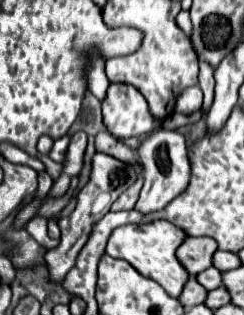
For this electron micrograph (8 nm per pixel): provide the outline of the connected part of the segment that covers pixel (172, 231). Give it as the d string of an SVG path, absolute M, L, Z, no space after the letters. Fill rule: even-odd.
M157 219L147 225L123 225L111 233L107 243L107 255L129 261L141 275L157 281L171 297L177 299L187 283L187 271L177 261L175 251L185 241L185 237L187 235L179 227L165 219Z

